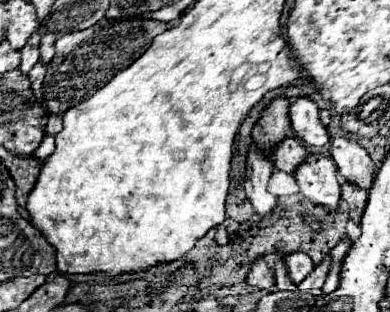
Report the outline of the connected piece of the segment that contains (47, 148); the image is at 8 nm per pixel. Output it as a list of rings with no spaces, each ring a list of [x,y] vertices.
[[[45,133],[45,136],[37,150],[32,154],[32,157],[43,162],[48,156],[50,156],[55,150],[54,136]]]

